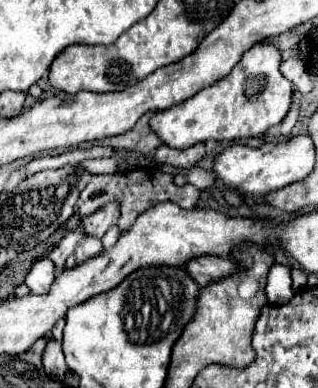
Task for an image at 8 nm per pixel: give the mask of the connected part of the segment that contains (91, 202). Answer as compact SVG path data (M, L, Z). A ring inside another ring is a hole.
M151 171L151 181L143 181L139 183L139 179L133 179L131 173L115 173L115 175L93 175L91 181L87 183L87 187L83 189L83 193L79 195L77 207L75 211L83 217L89 217L91 213L95 213L95 209L101 209L103 205L111 203L111 201L119 201L119 209L121 209L121 217L119 217L119 229L121 233L125 233L125 229L131 229L131 225L135 223L135 219L151 209L155 203L159 201L173 201L177 205L181 205L183 209L191 209L197 205L199 201L199 189L195 189L193 185L175 185L173 175L161 173L161 171Z

